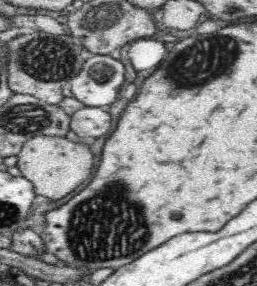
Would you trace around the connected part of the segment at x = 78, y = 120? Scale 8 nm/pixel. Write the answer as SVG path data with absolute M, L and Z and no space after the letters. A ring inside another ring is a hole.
M84 107L71 114L69 129L84 141L100 138L110 132L110 109Z

